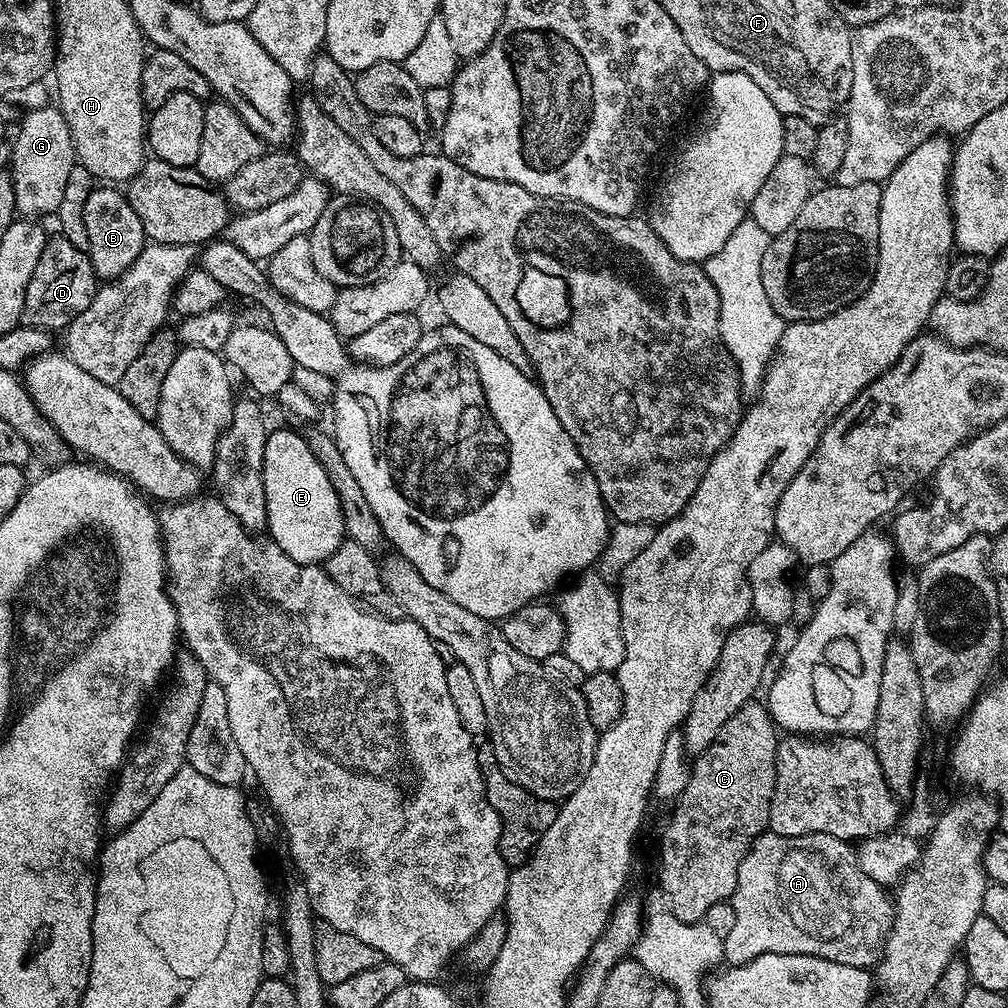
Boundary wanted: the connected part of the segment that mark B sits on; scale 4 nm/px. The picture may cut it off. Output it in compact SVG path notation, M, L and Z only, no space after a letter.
M96 186L90 198L86 198L86 251L92 260L92 269L104 282L117 280L134 262L134 258L142 254L146 243L142 218L134 214L134 206L130 206L127 195L116 188L119 187Z

